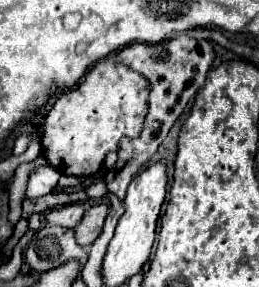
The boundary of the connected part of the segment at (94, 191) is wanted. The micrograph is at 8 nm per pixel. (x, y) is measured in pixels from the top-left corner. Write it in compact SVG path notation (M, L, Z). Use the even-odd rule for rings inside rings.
M99 171L93 178L96 179L96 183L86 189L88 198L98 199L101 198L106 192L106 184L103 179L103 171Z

